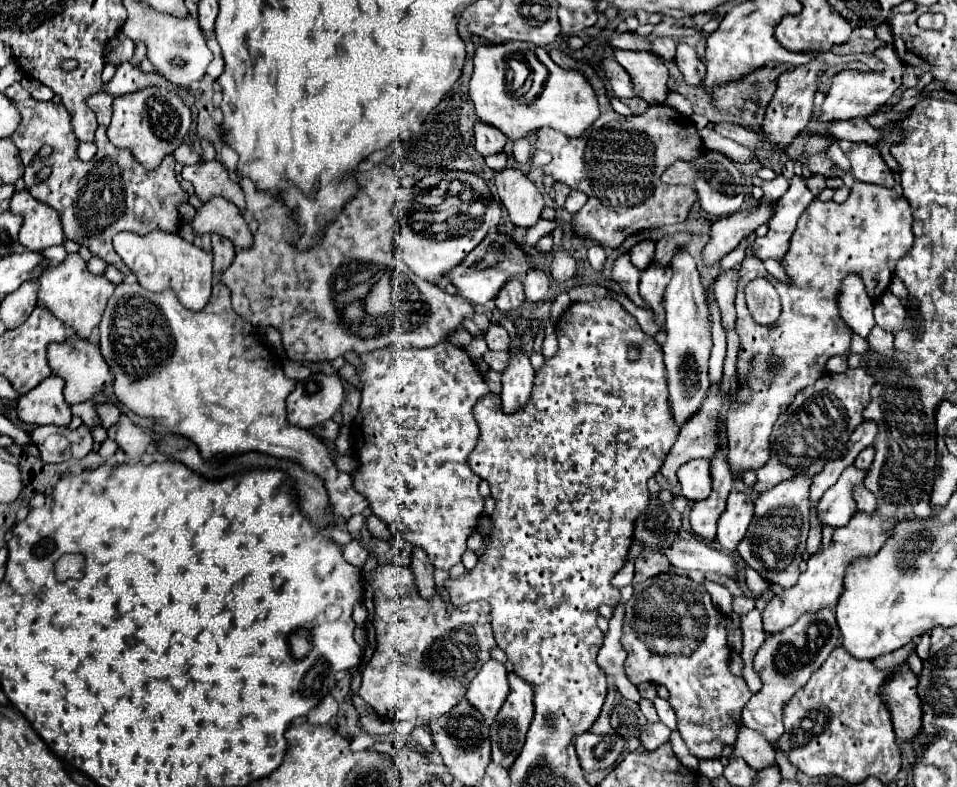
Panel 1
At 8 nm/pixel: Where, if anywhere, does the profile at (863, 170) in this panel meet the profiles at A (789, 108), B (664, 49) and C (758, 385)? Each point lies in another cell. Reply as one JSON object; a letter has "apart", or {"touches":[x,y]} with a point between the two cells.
{"A":"apart","B":"apart","C":{"touches":[873,183]}}

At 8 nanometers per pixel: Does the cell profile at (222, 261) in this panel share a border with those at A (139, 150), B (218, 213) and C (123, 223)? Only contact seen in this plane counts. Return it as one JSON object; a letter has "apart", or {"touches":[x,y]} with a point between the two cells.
{"A":"apart","B":{"touches":[226,238]},"C":"apart"}

